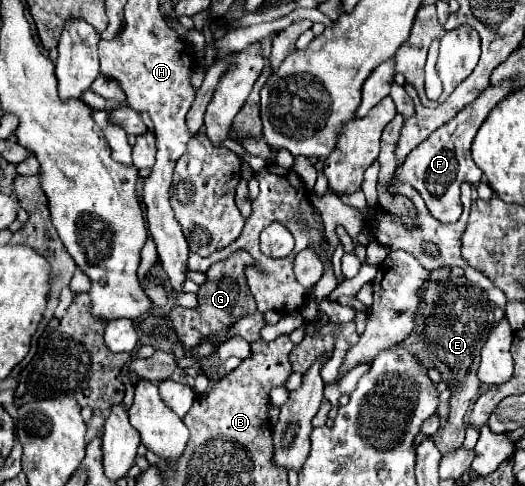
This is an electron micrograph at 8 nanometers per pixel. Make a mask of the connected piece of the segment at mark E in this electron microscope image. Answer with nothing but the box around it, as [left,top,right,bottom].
[399,277,493,455]

